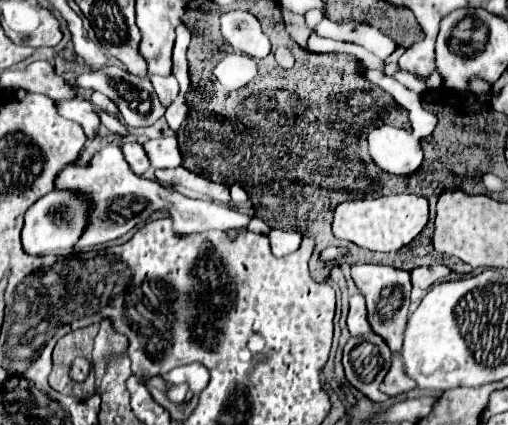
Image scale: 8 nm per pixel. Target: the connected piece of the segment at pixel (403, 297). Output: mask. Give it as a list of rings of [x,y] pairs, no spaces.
[[[350,265],[350,273],[352,273],[352,281],[356,283],[356,287],[360,289],[360,293],[366,299],[366,311],[368,311],[368,323],[372,327],[372,331],[380,337],[384,337],[384,341],[390,345],[392,355],[400,353],[402,349],[402,333],[406,327],[406,319],[408,319],[408,307],[410,307],[410,273],[402,271],[402,269],[394,269],[388,265]]]

